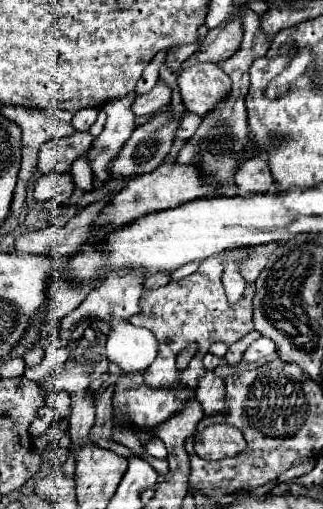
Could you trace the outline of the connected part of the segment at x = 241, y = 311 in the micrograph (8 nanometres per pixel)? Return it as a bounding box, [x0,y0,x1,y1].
[129,251,255,389]

